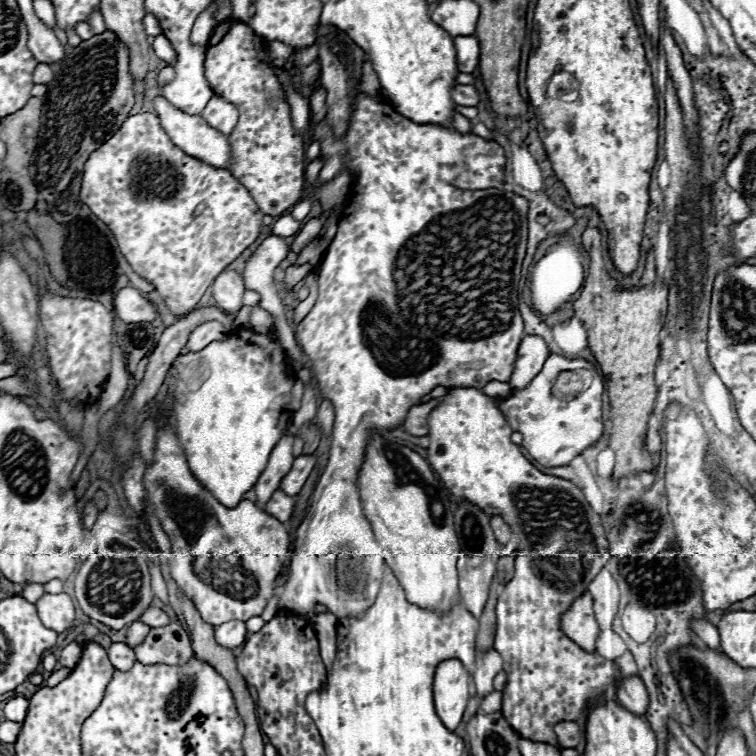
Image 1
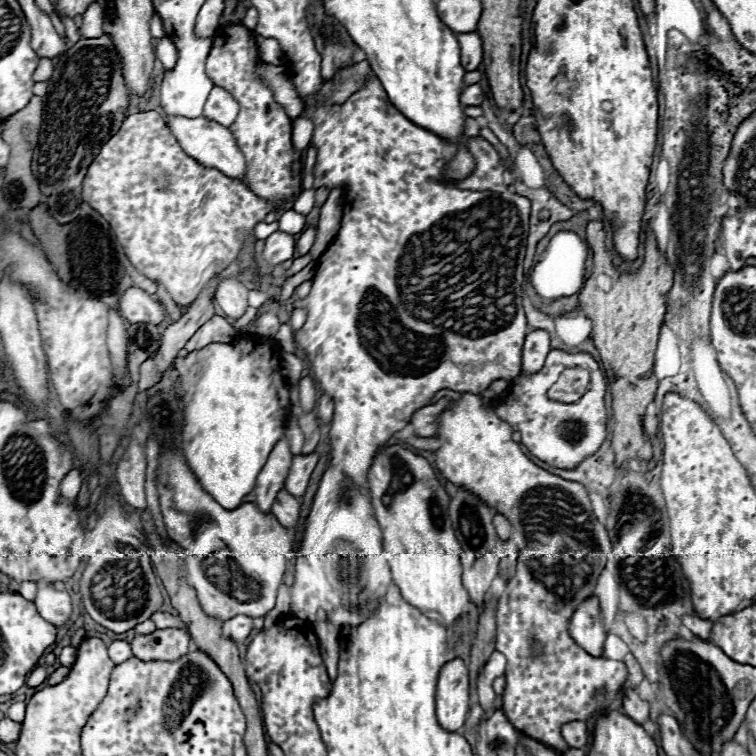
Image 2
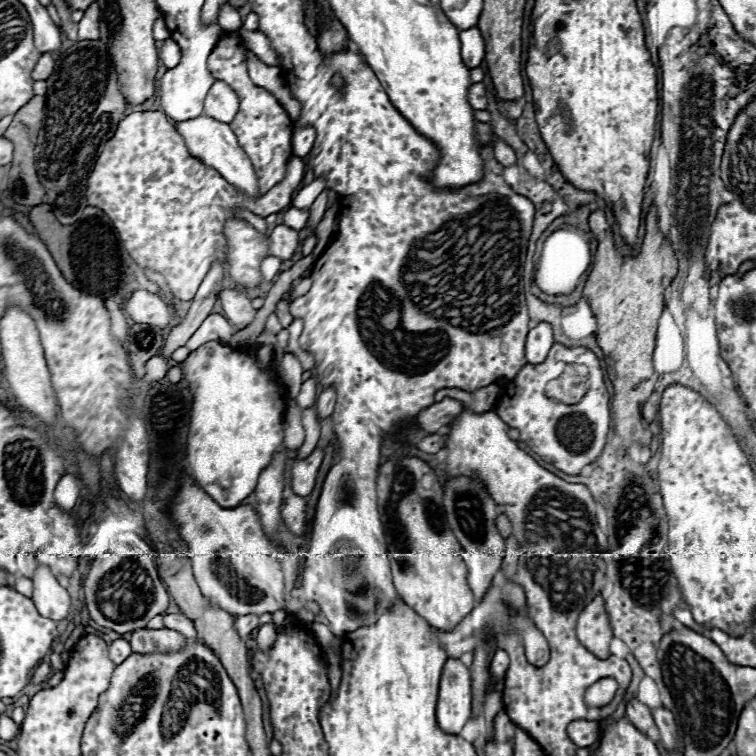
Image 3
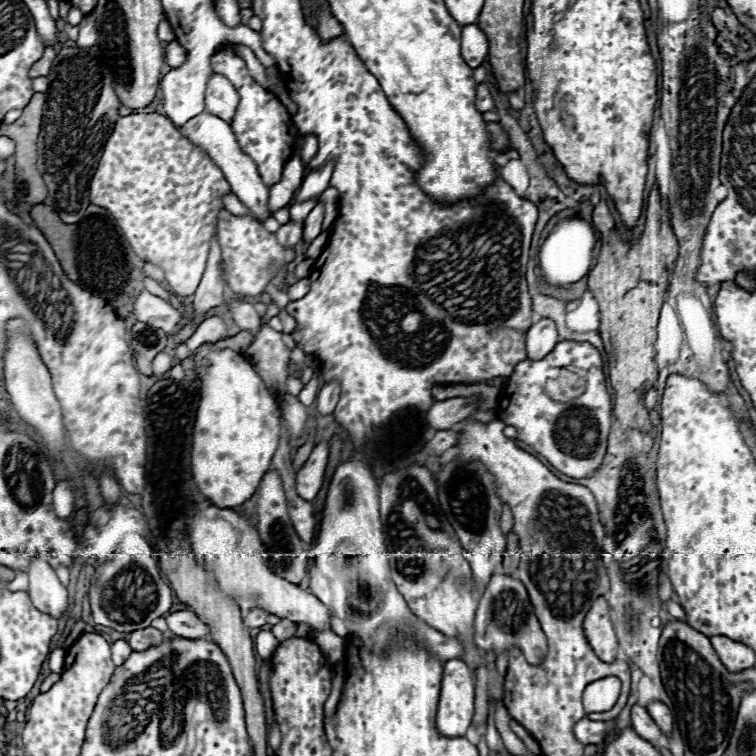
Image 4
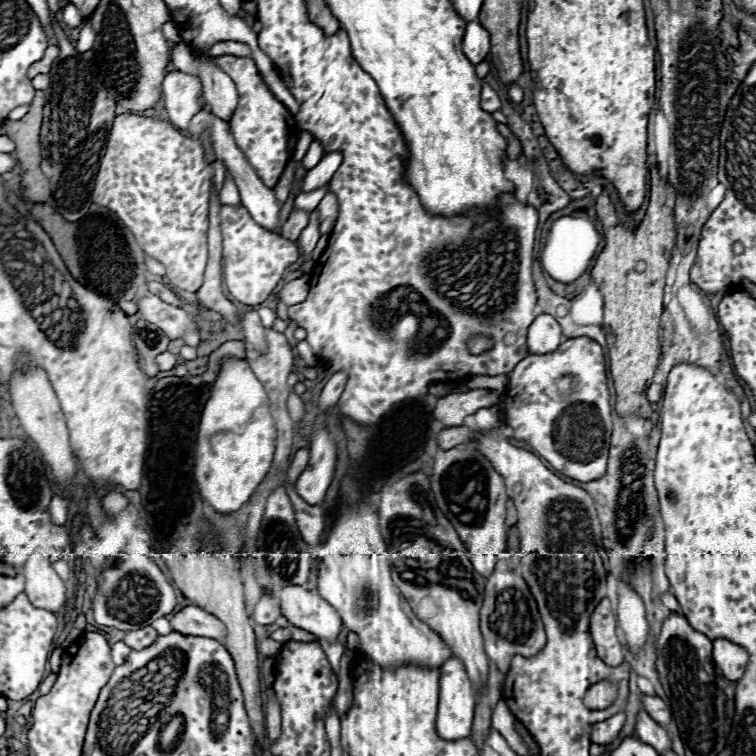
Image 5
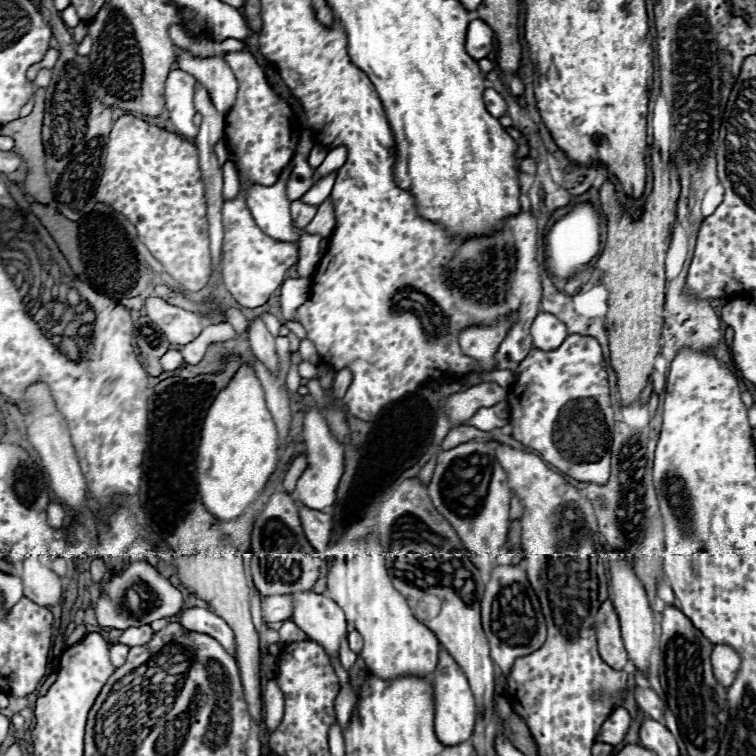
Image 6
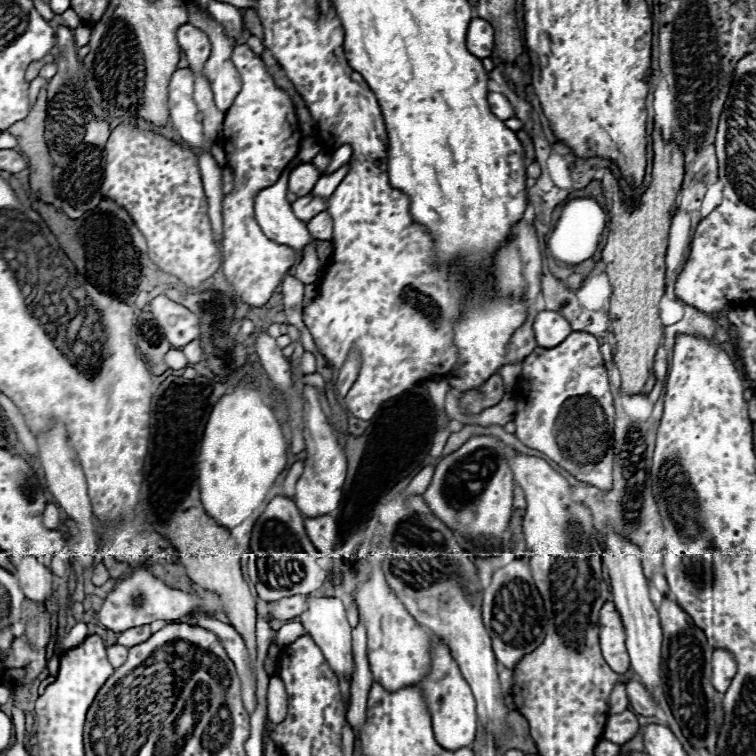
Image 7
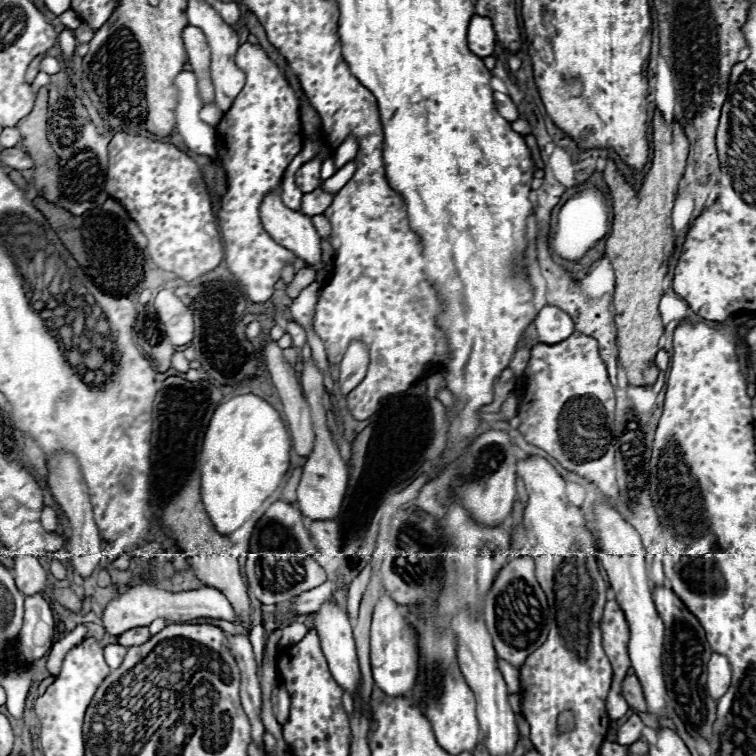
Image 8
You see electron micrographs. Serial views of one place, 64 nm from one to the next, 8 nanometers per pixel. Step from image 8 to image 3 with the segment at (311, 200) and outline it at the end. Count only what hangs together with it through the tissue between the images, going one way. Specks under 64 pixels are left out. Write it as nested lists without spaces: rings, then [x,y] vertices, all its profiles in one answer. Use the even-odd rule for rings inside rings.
[[[276,226],[268,238],[270,238],[268,256],[280,258],[280,260],[290,260],[300,242],[298,232],[292,228],[286,228],[286,226]]]

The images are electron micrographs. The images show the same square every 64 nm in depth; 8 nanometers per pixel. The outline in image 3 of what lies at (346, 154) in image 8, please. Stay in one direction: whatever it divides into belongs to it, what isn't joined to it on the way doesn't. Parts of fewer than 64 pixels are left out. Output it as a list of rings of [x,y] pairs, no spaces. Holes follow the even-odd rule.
[[[316,178],[312,184],[308,184],[308,186],[304,186],[304,188],[300,188],[300,190],[298,190],[298,194],[296,194],[296,196],[294,196],[294,200],[292,200],[292,206],[300,208],[300,210],[310,208],[310,206],[312,206],[312,202],[316,200],[316,196],[318,196],[324,188],[326,188],[324,178]]]

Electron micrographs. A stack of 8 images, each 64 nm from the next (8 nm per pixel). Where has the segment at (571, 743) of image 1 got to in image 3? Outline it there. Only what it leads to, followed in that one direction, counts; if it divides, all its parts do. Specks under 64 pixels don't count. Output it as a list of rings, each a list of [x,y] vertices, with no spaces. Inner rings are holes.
[[[574,720],[568,724],[566,728],[568,738],[578,746],[578,748],[586,748],[590,744],[594,744],[600,736],[600,722],[588,722],[588,720]]]

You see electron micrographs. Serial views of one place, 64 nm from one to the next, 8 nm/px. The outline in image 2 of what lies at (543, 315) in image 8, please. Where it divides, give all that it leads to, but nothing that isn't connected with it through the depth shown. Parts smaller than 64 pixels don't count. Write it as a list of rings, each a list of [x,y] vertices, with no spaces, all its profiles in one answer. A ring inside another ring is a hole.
[[[534,330],[526,336],[522,348],[522,370],[520,376],[534,374],[544,366],[544,360],[550,352],[550,336],[544,330]]]

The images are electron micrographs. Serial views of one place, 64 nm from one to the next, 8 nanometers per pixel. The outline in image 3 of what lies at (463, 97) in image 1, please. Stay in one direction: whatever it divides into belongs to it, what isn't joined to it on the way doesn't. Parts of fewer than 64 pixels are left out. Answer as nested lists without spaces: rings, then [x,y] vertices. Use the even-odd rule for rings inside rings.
[[[480,82],[470,86],[470,90],[468,90],[468,104],[470,104],[474,110],[484,110],[484,108],[486,108],[488,100],[486,100],[486,96],[484,96],[484,88],[482,88]]]

